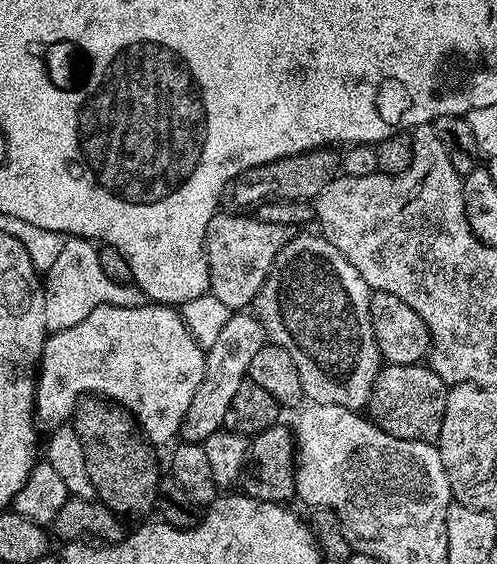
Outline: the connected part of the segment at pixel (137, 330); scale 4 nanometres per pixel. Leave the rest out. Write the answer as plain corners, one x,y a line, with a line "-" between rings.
100,306
81,323
52,331
46,337
37,371
37,395
33,401
36,421
48,428
66,425
82,398
100,396
110,403
124,406
133,415
145,441
154,448
160,448
180,435
192,397
203,380
205,358
206,351
172,306

